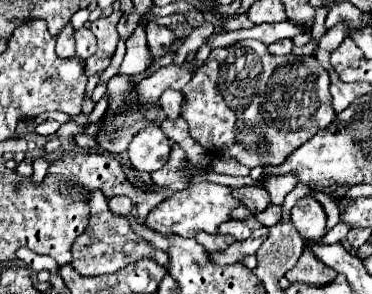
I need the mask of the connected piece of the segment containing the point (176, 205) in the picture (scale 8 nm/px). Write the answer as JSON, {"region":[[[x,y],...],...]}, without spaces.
{"region":[[[209,181],[193,183],[183,191],[175,191],[171,197],[161,201],[147,217],[147,225],[159,233],[175,233],[181,237],[195,237],[199,231],[217,233],[219,225],[231,219],[231,211],[241,203],[233,197],[233,189]]]}

